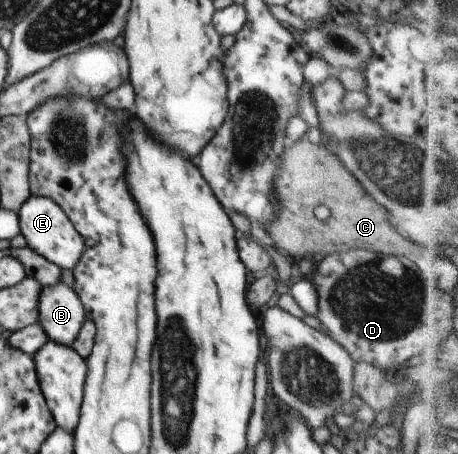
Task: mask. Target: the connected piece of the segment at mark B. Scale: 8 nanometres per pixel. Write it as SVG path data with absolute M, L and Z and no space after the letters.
M58 282L54 286L44 286L38 304L40 326L48 338L58 344L72 347L80 332L86 312L82 300L74 289Z

